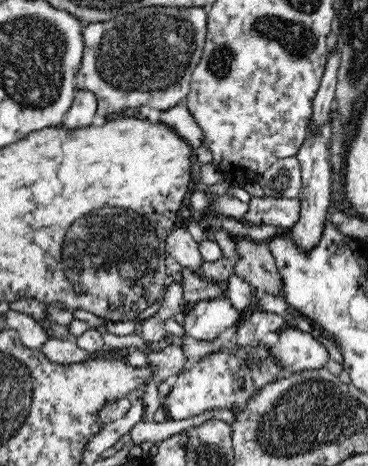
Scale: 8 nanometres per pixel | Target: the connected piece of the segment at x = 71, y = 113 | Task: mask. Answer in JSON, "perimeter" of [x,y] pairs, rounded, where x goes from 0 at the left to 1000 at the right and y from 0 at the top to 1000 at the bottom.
{"perimeter":[[[212,191],[196,210],[196,223],[185,240],[174,245],[174,258],[163,273],[174,277],[209,277],[242,273],[261,260],[261,204],[245,195]]]}

